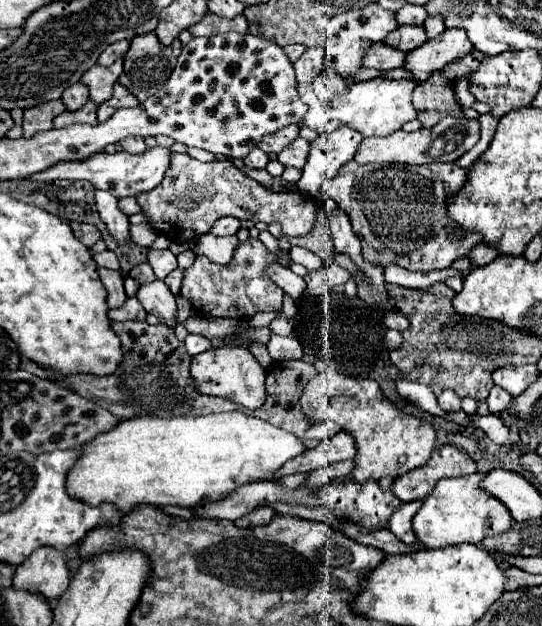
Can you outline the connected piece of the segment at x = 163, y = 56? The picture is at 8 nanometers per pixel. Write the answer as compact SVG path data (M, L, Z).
M154 33L134 37L130 43L130 49L124 55L124 73L118 77L118 83L124 85L138 101L146 101L168 81L176 65L176 59L180 55L180 49L182 49L182 43L178 39L172 45L164 47Z

